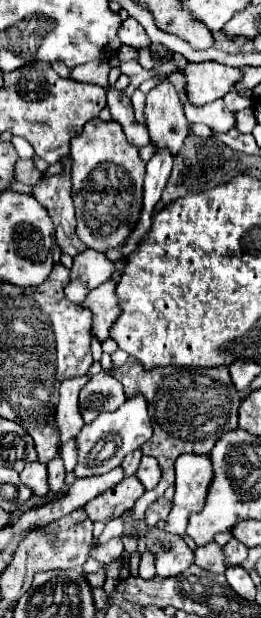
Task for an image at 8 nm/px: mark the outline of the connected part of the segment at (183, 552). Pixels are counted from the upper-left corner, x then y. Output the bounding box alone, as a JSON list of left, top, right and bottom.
[146,527,194,577]

